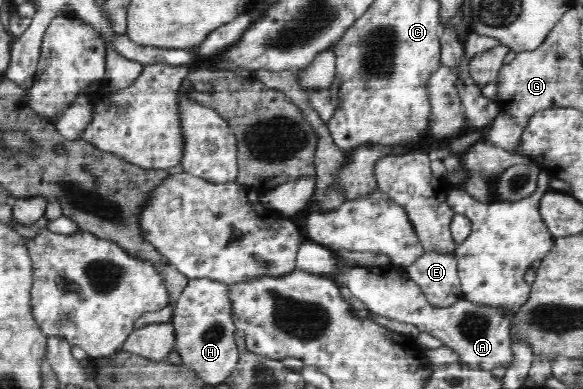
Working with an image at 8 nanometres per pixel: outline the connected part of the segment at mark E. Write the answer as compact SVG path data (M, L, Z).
M425 251L406 271L436 308L448 308L464 297L455 254Z

